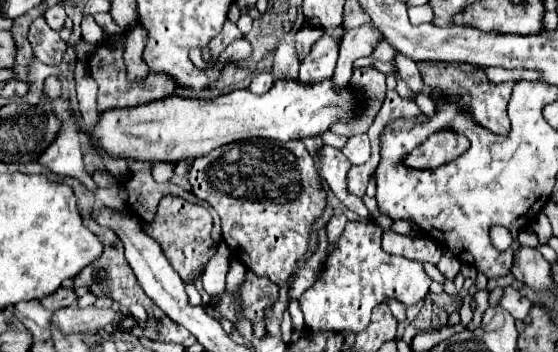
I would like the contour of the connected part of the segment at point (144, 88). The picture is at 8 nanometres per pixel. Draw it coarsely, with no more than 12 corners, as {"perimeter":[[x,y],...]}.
{"perimeter":[[124,42],[92,52],[98,114],[168,98],[176,82],[148,72],[130,82]]}

